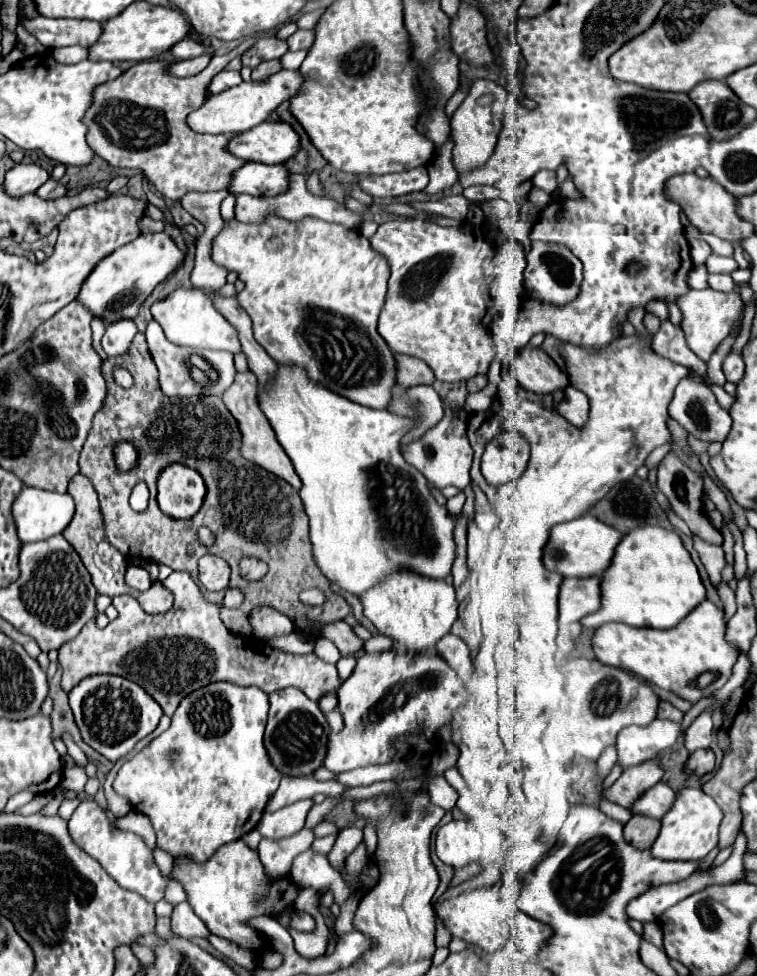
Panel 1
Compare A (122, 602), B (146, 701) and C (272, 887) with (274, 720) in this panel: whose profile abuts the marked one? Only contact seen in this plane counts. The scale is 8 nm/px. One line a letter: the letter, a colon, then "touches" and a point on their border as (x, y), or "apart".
A: touches (299, 690)
B: apart
C: apart

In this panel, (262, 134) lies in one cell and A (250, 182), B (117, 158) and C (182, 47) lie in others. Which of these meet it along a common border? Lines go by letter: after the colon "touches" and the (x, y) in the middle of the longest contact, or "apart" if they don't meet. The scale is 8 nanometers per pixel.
A: touches (265, 162)
B: touches (232, 154)
C: apart

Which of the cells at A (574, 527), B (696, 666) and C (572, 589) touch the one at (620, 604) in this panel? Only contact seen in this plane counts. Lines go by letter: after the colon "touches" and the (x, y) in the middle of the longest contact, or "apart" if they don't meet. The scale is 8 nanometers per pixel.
A: touches (612, 556)
B: touches (648, 627)
C: touches (599, 603)

